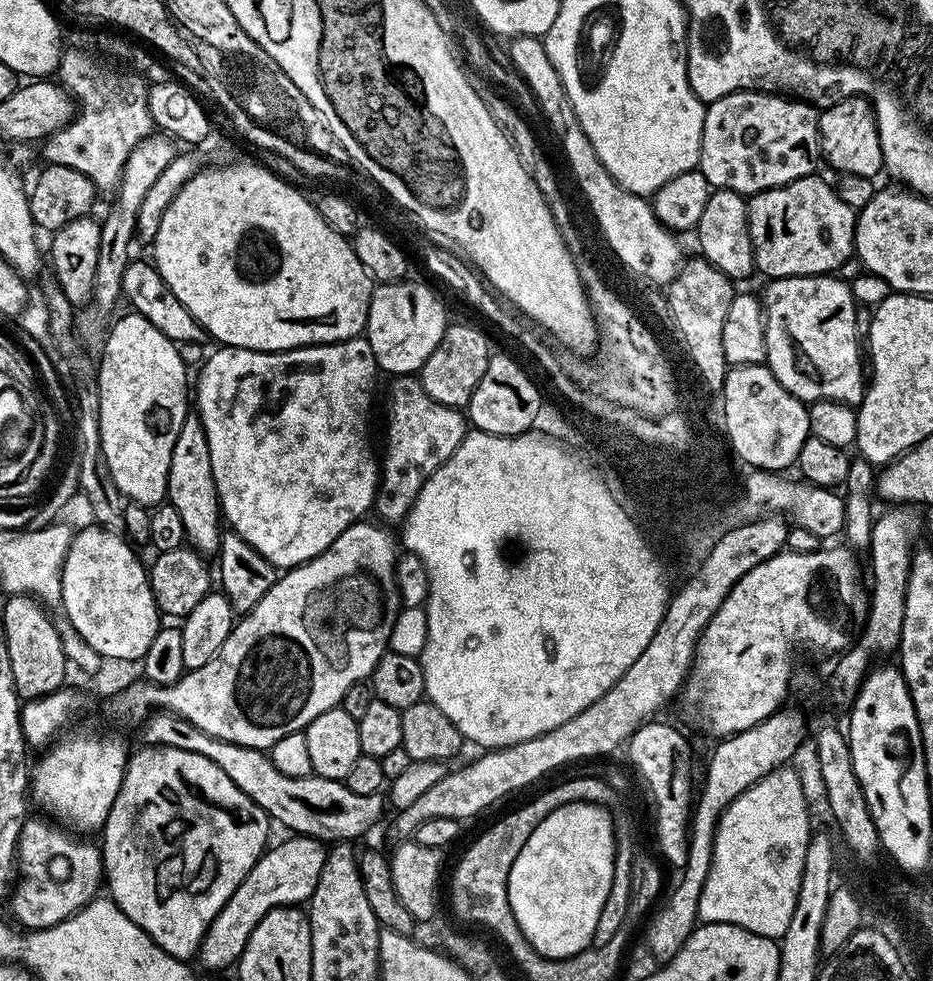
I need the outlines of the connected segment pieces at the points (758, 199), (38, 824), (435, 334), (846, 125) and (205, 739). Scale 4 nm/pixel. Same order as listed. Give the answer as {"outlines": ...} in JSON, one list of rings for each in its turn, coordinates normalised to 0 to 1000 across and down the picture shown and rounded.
{"outlines":[[[[879,177],[861,179],[837,192],[810,197],[802,204],[809,276],[829,285],[895,278],[900,275],[896,273],[914,264],[919,219],[919,213],[913,213]]],[[[27,835],[21,847],[15,882],[19,896],[11,910],[12,937],[26,948],[53,946],[75,936],[84,927],[104,916],[106,909],[103,908],[106,905],[108,908],[111,897],[111,874],[108,865],[94,857],[98,855],[83,854],[50,835],[34,835]]],[[[442,283],[427,285],[423,290],[404,288],[399,295],[397,312],[394,313],[392,346],[401,357],[401,365],[406,378],[408,380],[420,379],[421,384],[449,380],[457,365],[461,365],[461,361],[465,361],[469,349],[474,349],[474,340],[481,329],[482,323],[476,319],[475,308],[457,291],[445,290]]],[[[912,98],[878,115],[879,158],[882,166],[909,179],[944,178],[947,162],[941,139],[939,117],[927,98]]],[[[173,724],[153,731],[151,738],[154,738],[150,742],[151,755],[149,757],[151,759],[190,762],[191,765],[199,765],[200,767],[217,769],[221,773],[225,773],[225,777],[233,779],[242,789],[242,793],[247,793],[247,797],[251,797],[251,801],[255,801],[255,805],[259,805],[272,819],[281,822],[283,829],[295,839],[297,836],[302,843],[310,844],[310,849],[334,853],[335,856],[344,858],[382,858],[385,852],[392,851],[412,832],[414,815],[407,807],[379,809],[379,805],[372,803],[367,795],[355,795],[338,789],[333,791],[302,789],[302,785],[298,785],[298,781],[294,781],[292,772],[286,766],[255,760],[251,756],[242,756],[241,754],[229,752],[225,748],[212,744],[212,740],[208,740],[208,736],[199,736],[197,730]]]]}

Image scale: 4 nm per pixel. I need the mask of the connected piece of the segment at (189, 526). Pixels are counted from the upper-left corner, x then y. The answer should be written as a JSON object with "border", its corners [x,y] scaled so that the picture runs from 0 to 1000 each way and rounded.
{"border":[[[203,422],[197,427],[195,439],[186,451],[186,463],[182,463],[178,510],[195,527],[198,551],[215,565],[235,564],[238,545],[236,506],[232,502],[229,479],[225,479],[225,453],[221,451],[221,440],[213,423]]]}

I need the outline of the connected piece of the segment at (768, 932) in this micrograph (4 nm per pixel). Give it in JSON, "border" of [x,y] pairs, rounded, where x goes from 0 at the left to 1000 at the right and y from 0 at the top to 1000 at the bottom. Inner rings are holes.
{"border":[[[837,781],[823,791],[818,791],[772,832],[763,882],[748,919],[749,937],[756,942],[786,942],[814,954],[840,954],[855,919],[855,903],[860,899],[860,879],[864,875],[867,851],[866,815],[862,812],[862,799],[856,789],[849,781]]]}

